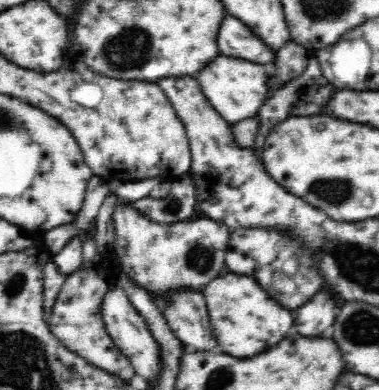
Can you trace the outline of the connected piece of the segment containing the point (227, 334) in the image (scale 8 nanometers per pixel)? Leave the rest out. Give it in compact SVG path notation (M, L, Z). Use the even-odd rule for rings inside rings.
M232 272L219 276L206 285L202 294L208 305L210 317L214 319L214 331L216 331L214 336L218 337L224 353L232 357L248 357L252 355L248 351L262 349L260 343L264 343L266 339L270 341L270 337L272 345L286 339L288 331L296 323L294 311L278 305L268 293L269 291L266 291L266 288L262 287L253 276Z

